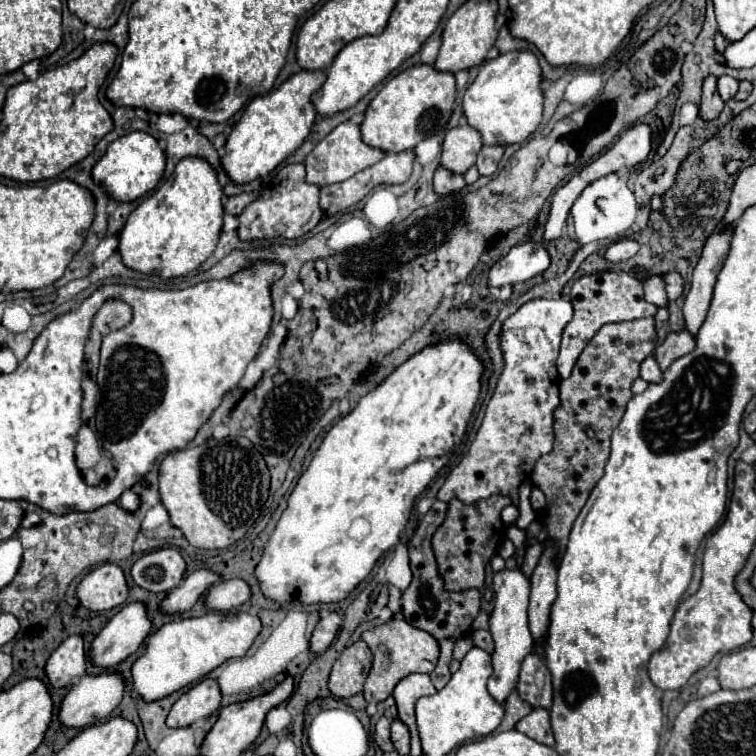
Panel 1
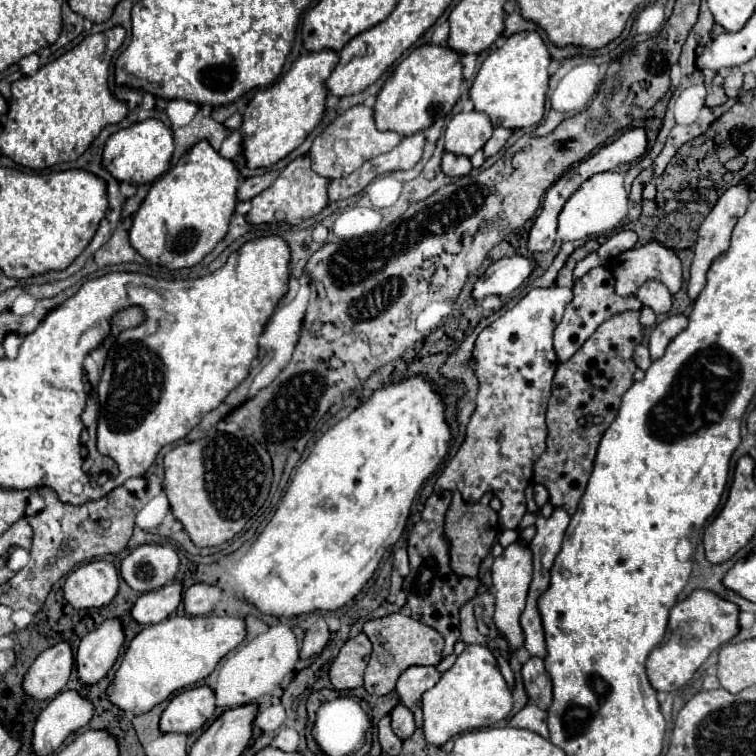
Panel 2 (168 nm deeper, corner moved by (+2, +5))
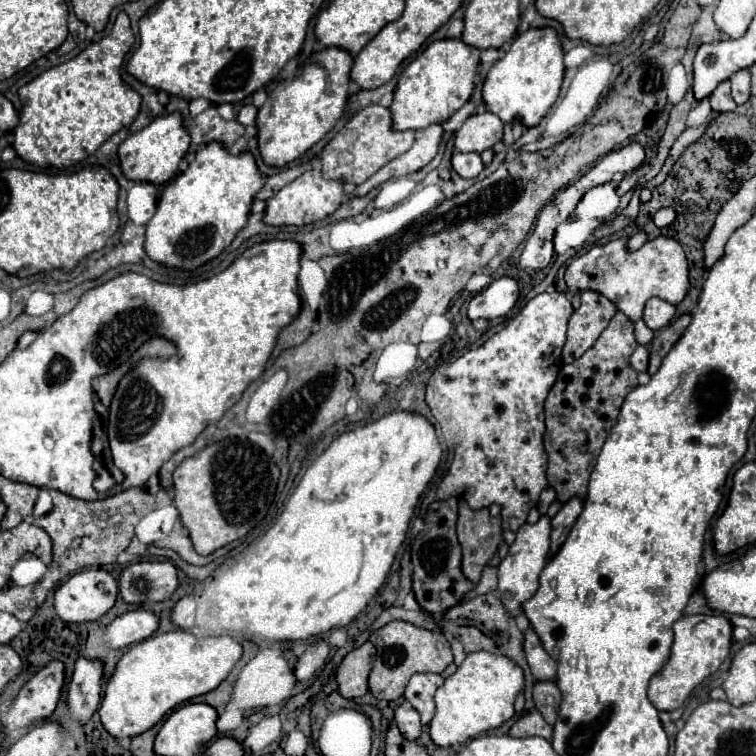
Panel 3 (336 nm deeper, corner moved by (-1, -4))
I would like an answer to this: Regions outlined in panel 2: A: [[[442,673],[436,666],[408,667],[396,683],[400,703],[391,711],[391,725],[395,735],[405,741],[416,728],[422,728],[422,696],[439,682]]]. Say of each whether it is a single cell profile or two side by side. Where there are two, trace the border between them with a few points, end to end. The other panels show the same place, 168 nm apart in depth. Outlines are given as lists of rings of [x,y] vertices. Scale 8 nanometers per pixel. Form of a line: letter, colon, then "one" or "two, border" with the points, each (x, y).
A: two, border (400, 701), (412, 713), (416, 727)

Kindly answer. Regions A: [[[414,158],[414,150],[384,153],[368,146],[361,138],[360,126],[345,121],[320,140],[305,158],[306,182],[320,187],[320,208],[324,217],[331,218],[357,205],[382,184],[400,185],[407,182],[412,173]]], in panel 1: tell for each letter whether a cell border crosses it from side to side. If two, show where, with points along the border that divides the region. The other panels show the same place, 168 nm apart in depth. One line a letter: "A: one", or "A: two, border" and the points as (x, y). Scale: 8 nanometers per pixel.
A: two, border (384, 153), (375, 163), (349, 177), (320, 187)

